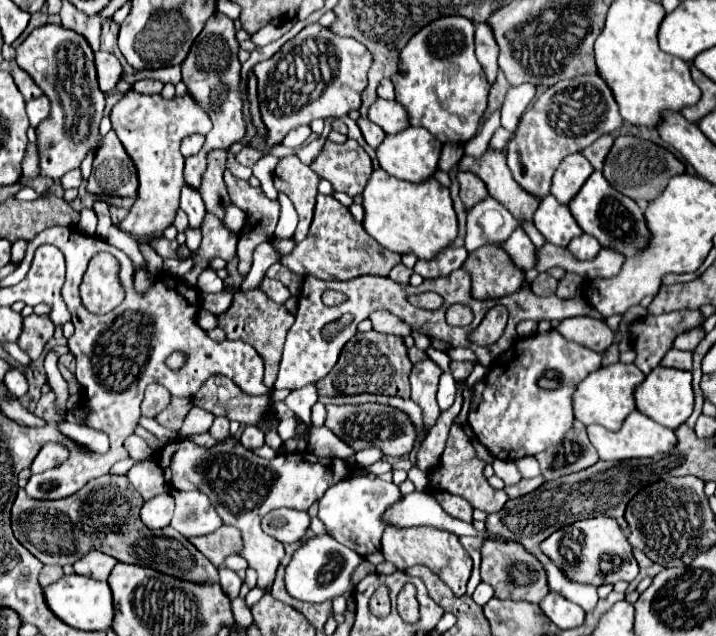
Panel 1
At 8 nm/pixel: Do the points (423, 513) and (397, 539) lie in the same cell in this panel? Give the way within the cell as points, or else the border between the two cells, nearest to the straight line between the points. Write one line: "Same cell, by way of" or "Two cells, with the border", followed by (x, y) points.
Two cells, with the border (389, 527), (404, 529), (432, 525), (433, 527), (441, 528), (442, 530), (447, 530), (448, 532), (457, 534), (459, 537)

